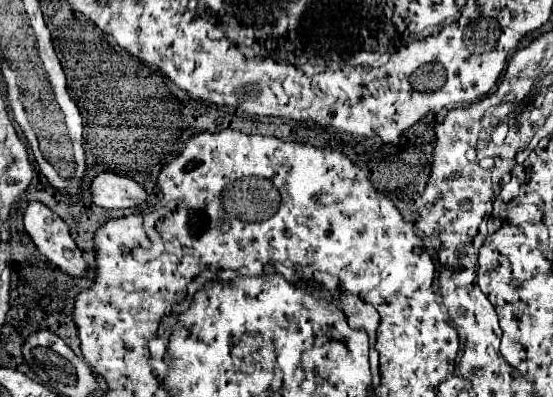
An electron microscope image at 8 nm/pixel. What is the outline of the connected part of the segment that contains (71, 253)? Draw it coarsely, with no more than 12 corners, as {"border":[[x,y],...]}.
{"border":[[27,203],[23,225],[41,255],[71,277],[87,265],[67,223]]}

